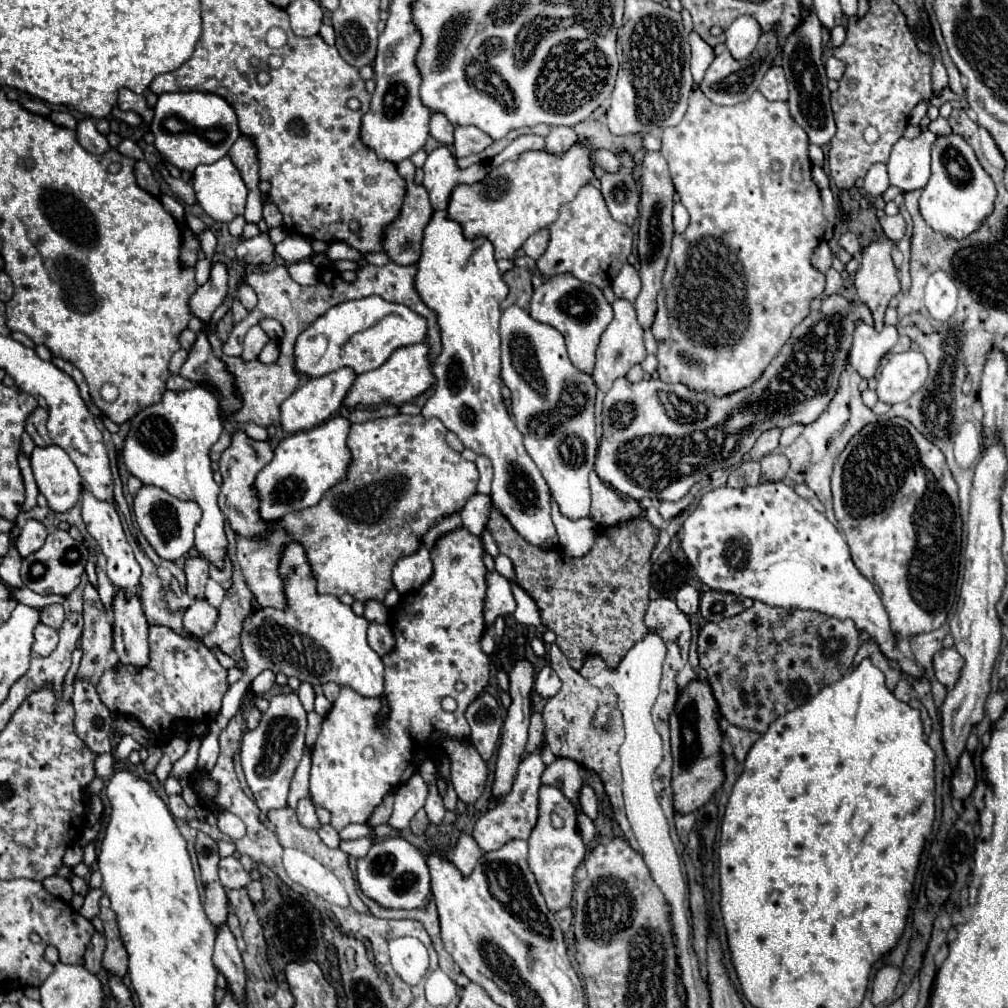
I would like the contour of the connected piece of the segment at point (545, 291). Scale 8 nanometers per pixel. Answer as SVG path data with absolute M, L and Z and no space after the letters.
M559 273L549 277L539 289L535 289L531 297L531 309L529 315L535 321L553 325L559 329L565 337L569 359L583 371L591 373L591 367L595 365L595 347L599 343L599 335L607 329L607 323L613 319L613 309L607 303L605 295L599 287L589 285L573 277L571 273Z

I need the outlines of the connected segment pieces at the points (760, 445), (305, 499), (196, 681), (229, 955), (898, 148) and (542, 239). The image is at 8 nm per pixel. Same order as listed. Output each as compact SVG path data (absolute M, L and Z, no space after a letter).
M773 427L773 429L763 431L759 435L759 439L755 441L753 449L751 449L751 459L753 461L761 461L767 453L771 453L779 445L779 437L781 437L781 429L779 427Z
M335 415L309 431L285 437L277 445L271 463L259 471L255 481L261 499L263 519L281 519L291 511L313 507L321 501L325 491L329 491L333 485L341 483L347 477L347 469L353 461L351 451L347 447L349 429L351 421L341 415Z
M149 625L149 663L145 667L133 667L133 665L121 665L107 669L99 683L97 683L97 695L103 701L103 705L123 717L131 717L139 721L149 733L153 733L161 741L169 741L173 737L173 729L179 725L189 727L193 723L209 723L217 717L221 711L221 699L229 689L227 683L227 669L219 665L211 649L207 649L197 639L185 639L177 635L173 629L165 625Z
M227 923L217 927L213 963L215 963L217 971L221 971L227 977L227 983L229 983L235 999L241 1003L243 995L245 995L245 969L243 969L241 953L237 949L237 939L229 931Z
M921 131L915 139L901 137L887 161L889 183L899 187L901 191L923 189L929 179L929 163L931 163L931 143L935 135L931 131Z
M539 229L535 235L531 235L525 243L523 243L523 251L531 257L531 259L539 259L543 255L543 251L547 249L549 243L549 229Z

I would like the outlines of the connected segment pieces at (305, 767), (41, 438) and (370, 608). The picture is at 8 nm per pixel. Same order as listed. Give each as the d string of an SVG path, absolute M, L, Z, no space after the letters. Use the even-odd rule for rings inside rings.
M307 745L301 757L301 763L295 771L295 777L291 781L291 791L289 791L289 799L287 805L295 807L299 803L299 799L309 797L309 771L311 771L311 747Z
M37 407L29 417L27 417L27 433L33 437L33 441L35 441L35 445L37 447L45 447L45 445L51 445L53 443L53 439L49 437L49 431L47 431L47 427L45 427L45 423L47 423L47 411L45 409L41 409L41 407Z
M369 599L369 601L365 601L365 613L363 615L371 623L385 623L389 611L379 599Z

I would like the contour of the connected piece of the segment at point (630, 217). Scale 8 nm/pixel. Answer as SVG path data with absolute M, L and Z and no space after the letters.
M623 155L621 171L605 173L601 177L601 193L607 203L607 209L615 221L625 225L633 225L635 219L639 217L639 193L631 169L633 169L631 155Z

